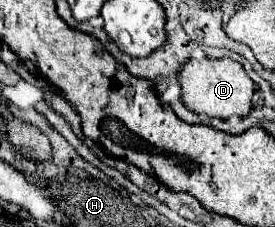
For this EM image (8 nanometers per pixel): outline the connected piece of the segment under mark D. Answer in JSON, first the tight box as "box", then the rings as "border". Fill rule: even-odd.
{"box":[178,58,254,120],"border":[[[230,58],[188,60],[182,64],[178,78],[182,84],[182,102],[190,112],[226,120],[230,116],[246,116],[252,110],[254,82],[248,78],[244,68]]]}

